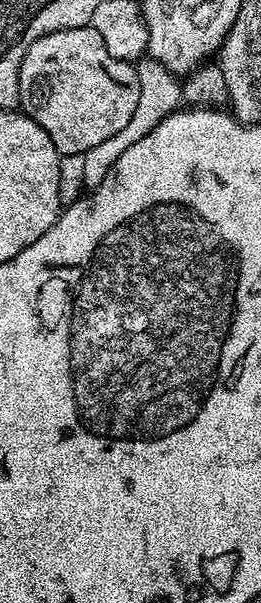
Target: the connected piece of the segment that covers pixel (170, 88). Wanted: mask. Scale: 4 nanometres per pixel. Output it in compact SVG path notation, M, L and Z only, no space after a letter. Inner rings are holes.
M143 59L138 62L137 68L141 95L137 95L137 107L133 111L133 119L129 119L127 126L121 131L117 131L117 135L105 139L105 143L97 143L97 147L93 147L89 152L83 154L85 186L88 190L96 189L101 183L101 179L105 179L105 175L113 167L113 163L117 163L117 159L121 159L121 155L125 155L125 151L129 151L129 147L133 147L133 143L137 143L137 139L141 139L150 129L157 127L157 123L161 123L161 119L176 112L183 101L180 78L176 74L170 73L164 65L160 65L158 61Z

